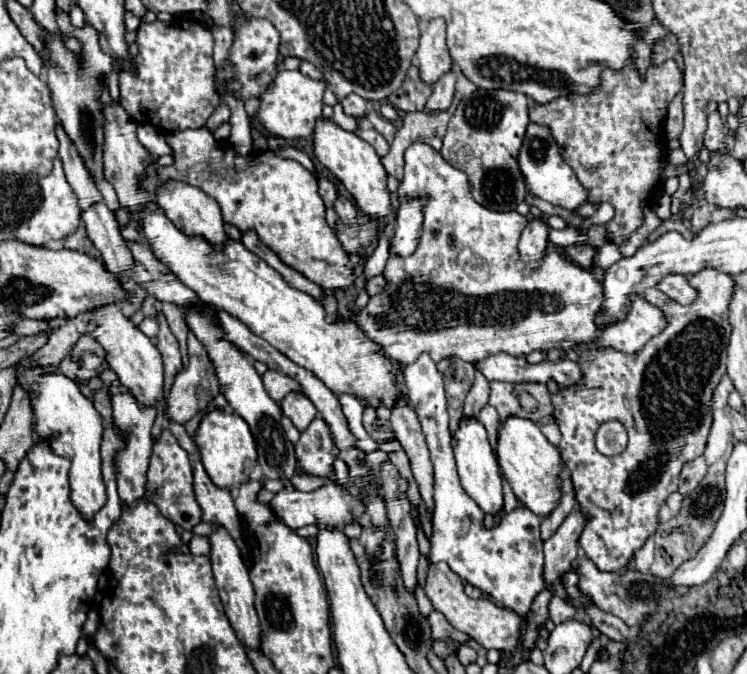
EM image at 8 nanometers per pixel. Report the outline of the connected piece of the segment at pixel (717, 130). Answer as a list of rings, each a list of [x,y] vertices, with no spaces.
[[[714,110],[712,114],[708,114],[708,120],[706,120],[706,128],[704,128],[704,146],[710,150],[710,152],[728,152],[728,148],[724,146],[724,132],[726,132],[726,126],[724,126],[724,120],[720,116],[718,110]]]

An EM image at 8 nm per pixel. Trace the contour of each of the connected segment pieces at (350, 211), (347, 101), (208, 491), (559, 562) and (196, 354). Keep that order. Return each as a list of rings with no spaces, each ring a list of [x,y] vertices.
[[[338,196],[338,198],[336,198],[334,210],[336,210],[336,214],[338,214],[344,222],[354,222],[354,218],[356,218],[356,206],[354,206],[346,196]]]
[[[358,94],[346,96],[340,104],[344,108],[344,114],[348,114],[352,118],[362,118],[366,114],[366,106],[368,106],[368,102],[364,98],[360,98]]]
[[[200,458],[194,460],[194,492],[202,508],[202,520],[224,526],[232,538],[242,538],[242,524],[228,490],[218,488],[206,474]]]
[[[578,510],[576,514],[566,516],[566,520],[558,526],[550,540],[544,542],[544,578],[546,582],[560,580],[566,574],[578,556],[578,538],[584,526],[584,514]]]
[[[192,332],[188,334],[188,356],[190,356],[190,362],[188,362],[186,370],[176,376],[170,396],[166,400],[166,410],[164,410],[166,418],[172,418],[174,422],[180,422],[180,424],[186,424],[194,414],[198,414],[200,410],[206,410],[210,406],[212,396],[220,394],[220,384],[218,384],[214,366],[208,358],[204,346],[196,340],[196,336]]]

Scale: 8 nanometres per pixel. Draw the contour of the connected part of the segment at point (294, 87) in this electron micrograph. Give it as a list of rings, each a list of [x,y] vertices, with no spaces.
[[[300,70],[278,72],[276,80],[272,82],[272,88],[268,88],[268,92],[264,92],[264,96],[262,96],[262,104],[258,110],[260,124],[264,126],[266,132],[270,132],[274,136],[282,136],[286,140],[308,138],[314,130],[316,118],[322,114],[322,106],[324,106],[322,98],[324,98],[326,88],[328,88],[328,80],[324,80],[324,78],[314,80],[306,74],[302,74]]]

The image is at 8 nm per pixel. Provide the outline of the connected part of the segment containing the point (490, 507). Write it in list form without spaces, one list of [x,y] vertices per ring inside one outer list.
[[[472,416],[460,418],[452,438],[454,438],[454,458],[456,458],[462,488],[486,514],[496,514],[502,508],[502,474],[494,450],[488,442],[486,428],[478,422],[478,418]]]

